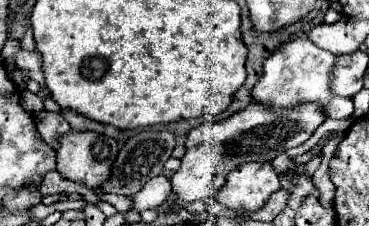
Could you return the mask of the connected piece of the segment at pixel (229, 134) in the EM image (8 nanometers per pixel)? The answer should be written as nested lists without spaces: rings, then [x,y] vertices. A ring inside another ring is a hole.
[[[248,104],[244,110],[222,122],[208,122],[200,128],[190,130],[186,138],[186,154],[182,166],[170,178],[172,192],[180,204],[192,204],[196,200],[212,198],[224,184],[226,176],[246,162],[270,162],[288,148],[304,144],[312,132],[324,122],[324,114],[316,104],[302,104],[282,116],[270,112],[262,104]]]

